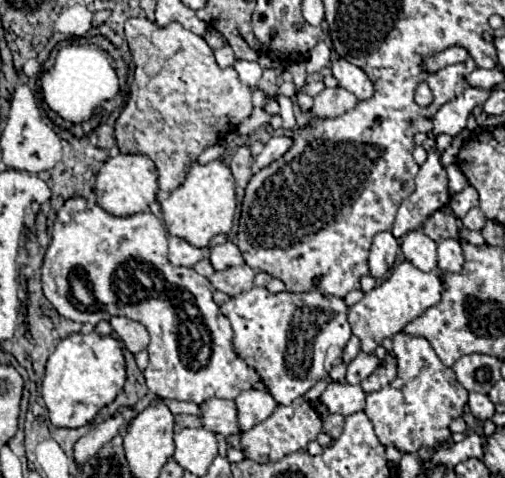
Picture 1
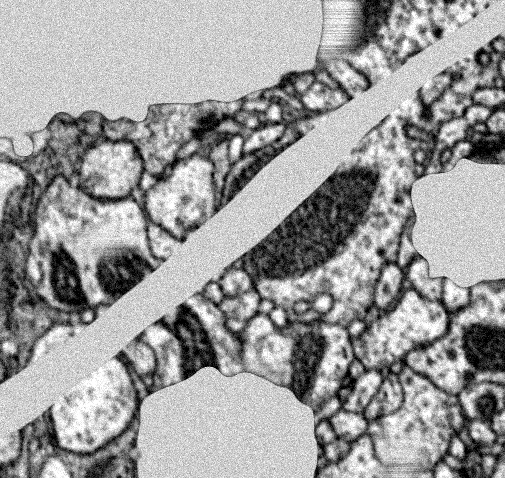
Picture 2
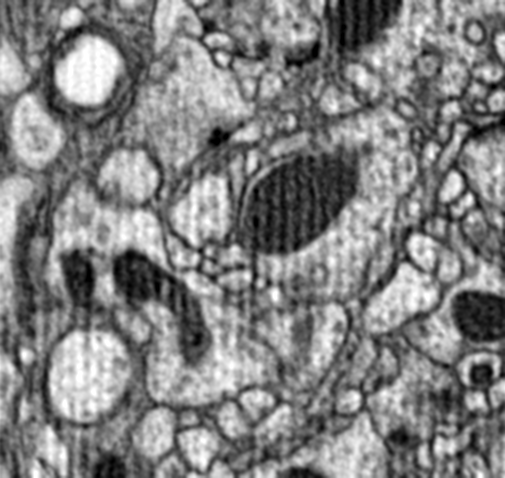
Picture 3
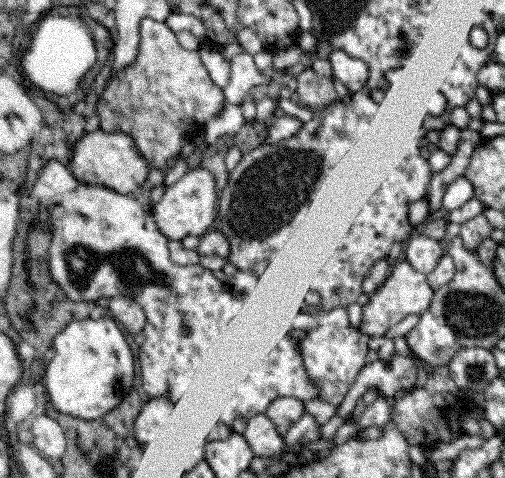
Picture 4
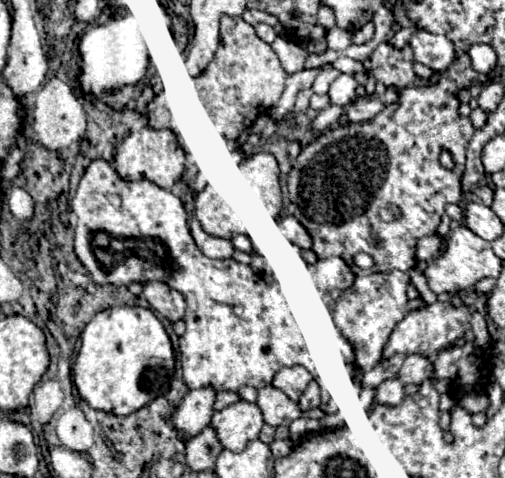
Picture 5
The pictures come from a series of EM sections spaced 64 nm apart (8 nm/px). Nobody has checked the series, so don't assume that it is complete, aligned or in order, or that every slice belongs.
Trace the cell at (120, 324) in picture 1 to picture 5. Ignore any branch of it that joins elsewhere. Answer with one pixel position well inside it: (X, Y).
(171, 303)

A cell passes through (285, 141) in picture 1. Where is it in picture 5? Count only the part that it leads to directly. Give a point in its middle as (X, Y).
(364, 110)

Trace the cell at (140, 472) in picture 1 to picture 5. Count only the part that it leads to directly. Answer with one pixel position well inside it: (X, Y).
(194, 415)

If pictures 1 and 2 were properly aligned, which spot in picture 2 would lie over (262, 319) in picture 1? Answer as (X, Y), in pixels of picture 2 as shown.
(266, 345)

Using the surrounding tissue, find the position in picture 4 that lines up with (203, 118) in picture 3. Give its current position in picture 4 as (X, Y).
(179, 106)

